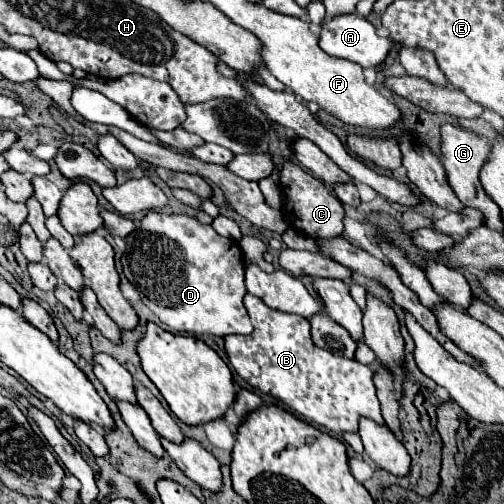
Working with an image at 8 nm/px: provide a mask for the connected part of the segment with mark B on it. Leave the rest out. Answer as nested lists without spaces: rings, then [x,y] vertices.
[[[253,294],[245,296],[245,308],[251,316],[253,332],[249,336],[227,336],[225,350],[237,374],[251,388],[273,396],[293,414],[335,436],[357,432],[363,414],[383,422],[369,366],[319,350],[311,342],[309,320],[299,314],[273,310]]]

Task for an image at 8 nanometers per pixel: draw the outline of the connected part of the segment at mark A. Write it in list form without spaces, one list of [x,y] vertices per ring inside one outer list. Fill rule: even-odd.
[[[339,14],[339,16],[333,16],[333,18],[325,18],[323,24],[321,24],[321,34],[319,34],[319,46],[335,56],[335,58],[345,58],[345,60],[351,60],[351,62],[357,62],[361,64],[363,68],[367,66],[381,66],[393,46],[391,38],[385,38],[385,36],[379,36],[375,26],[369,24],[365,18],[357,16],[357,14]]]

